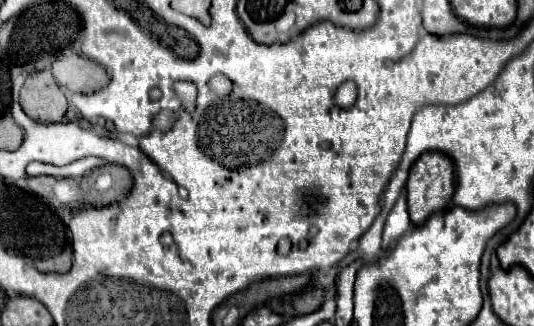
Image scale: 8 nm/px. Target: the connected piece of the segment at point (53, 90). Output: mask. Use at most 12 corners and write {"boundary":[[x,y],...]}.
{"boundary":[[49,70],[21,88],[35,122],[63,122],[67,98]]}

